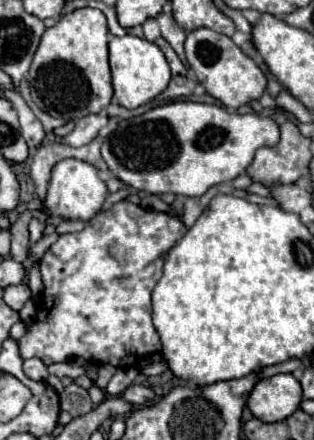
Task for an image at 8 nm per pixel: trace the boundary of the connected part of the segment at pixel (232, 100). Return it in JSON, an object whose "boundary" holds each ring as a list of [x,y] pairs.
{"boundary":[[[195,29],[187,33],[185,57],[197,75],[197,81],[209,95],[219,99],[225,107],[241,107],[253,99],[259,99],[267,87],[265,75],[253,59],[249,59],[227,35],[215,33],[213,29]]]}

